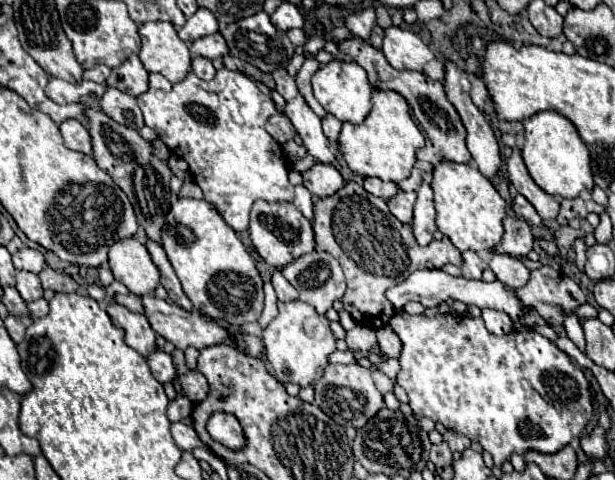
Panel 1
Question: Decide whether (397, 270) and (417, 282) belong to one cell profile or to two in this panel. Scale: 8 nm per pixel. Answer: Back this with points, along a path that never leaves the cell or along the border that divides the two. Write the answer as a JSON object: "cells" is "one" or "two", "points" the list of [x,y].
{"cells":"two","points":[[397,310],[394,304],[391,304],[391,301],[386,297],[386,291],[389,288],[400,284],[413,272],[420,269],[442,269]]}

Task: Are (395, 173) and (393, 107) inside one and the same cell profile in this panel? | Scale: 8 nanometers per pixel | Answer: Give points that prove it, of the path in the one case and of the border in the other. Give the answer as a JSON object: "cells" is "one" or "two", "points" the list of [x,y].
{"cells":"one","points":[[394,137]]}

